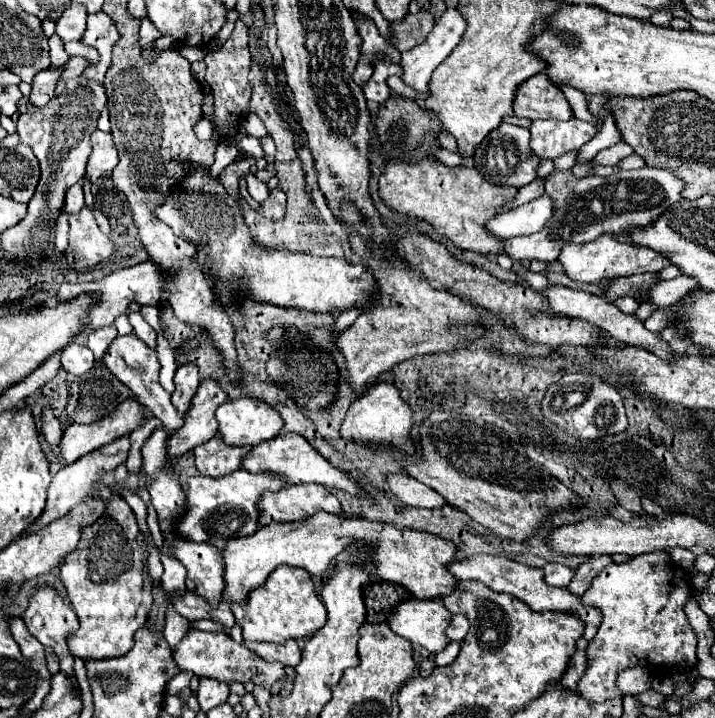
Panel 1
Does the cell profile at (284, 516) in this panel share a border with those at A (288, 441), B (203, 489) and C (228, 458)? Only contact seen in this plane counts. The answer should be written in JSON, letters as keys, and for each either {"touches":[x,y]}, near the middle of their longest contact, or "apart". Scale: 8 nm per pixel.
{"A":{"touches":[309,483]},"B":{"touches":[260,499]},"C":"apart"}

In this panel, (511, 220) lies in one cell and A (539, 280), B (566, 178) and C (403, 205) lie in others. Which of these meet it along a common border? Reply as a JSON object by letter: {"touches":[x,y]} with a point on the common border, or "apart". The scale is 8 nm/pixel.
{"A":"apart","B":{"touches":[543,225]},"C":{"touches":[489,229]}}

